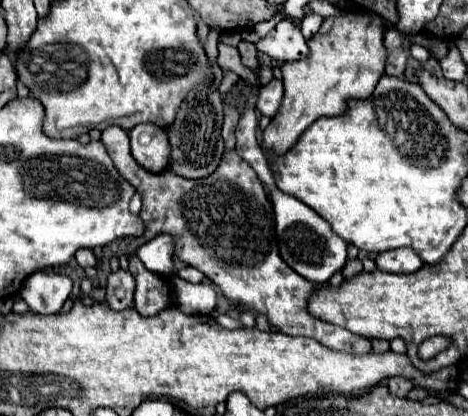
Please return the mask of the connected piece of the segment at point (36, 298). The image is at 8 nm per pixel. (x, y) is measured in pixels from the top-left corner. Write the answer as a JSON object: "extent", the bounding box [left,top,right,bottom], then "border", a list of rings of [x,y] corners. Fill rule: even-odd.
{"extent":[20,271,72,315],"border":[[[36,271],[26,279],[20,297],[28,303],[32,311],[50,315],[62,309],[70,293],[72,293],[72,279],[68,275]]]}

